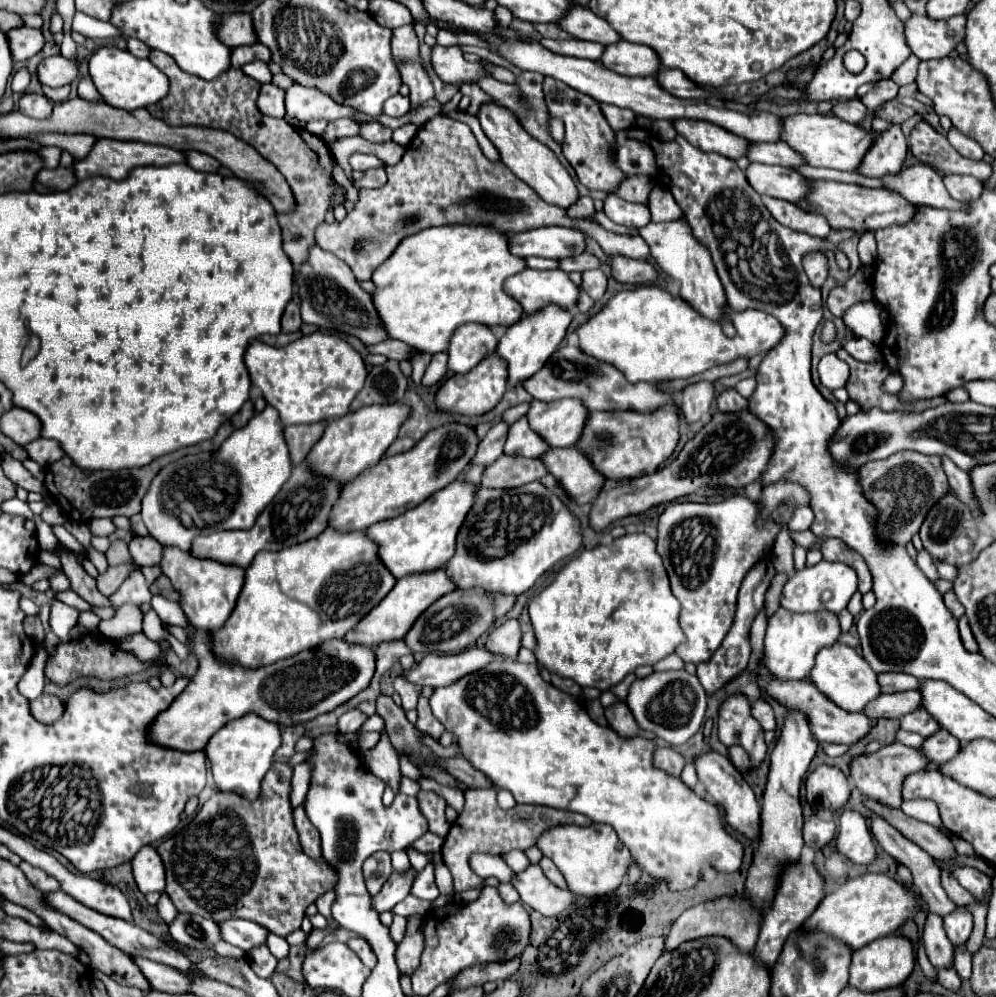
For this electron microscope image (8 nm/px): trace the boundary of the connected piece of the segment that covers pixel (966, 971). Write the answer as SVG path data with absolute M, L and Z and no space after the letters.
M960 951L954 957L954 969L960 973L962 979L970 979L972 975L972 955L968 951Z

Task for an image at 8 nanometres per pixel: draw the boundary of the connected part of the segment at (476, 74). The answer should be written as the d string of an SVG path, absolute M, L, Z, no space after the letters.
M436 45L432 51L432 65L438 77L446 83L476 83L482 77L492 77L486 69L488 61L480 59L476 63L470 63L462 57L460 47Z

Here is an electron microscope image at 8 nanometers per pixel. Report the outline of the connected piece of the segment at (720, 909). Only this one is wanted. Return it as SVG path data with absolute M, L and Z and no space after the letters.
M722 897L716 901L708 901L708 903L700 903L696 907L690 907L688 911L684 911L672 925L670 933L666 935L666 943L664 943L664 951L672 951L676 947L680 947L686 941L694 941L698 937L710 937L710 935L718 935L718 937L726 937L730 939L736 949L740 953L750 953L756 945L758 939L758 929L760 929L760 921L762 915L750 907L750 903L746 899L732 899L732 897Z

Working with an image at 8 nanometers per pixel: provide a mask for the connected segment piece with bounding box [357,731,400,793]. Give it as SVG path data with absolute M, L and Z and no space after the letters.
M380 731L380 741L374 749L370 751L362 751L357 758L378 777L382 777L382 781L386 781L388 785L392 785L392 789L398 793L398 783L400 783L400 767L398 767L398 753L394 751L394 747L390 745L390 739L384 731Z

